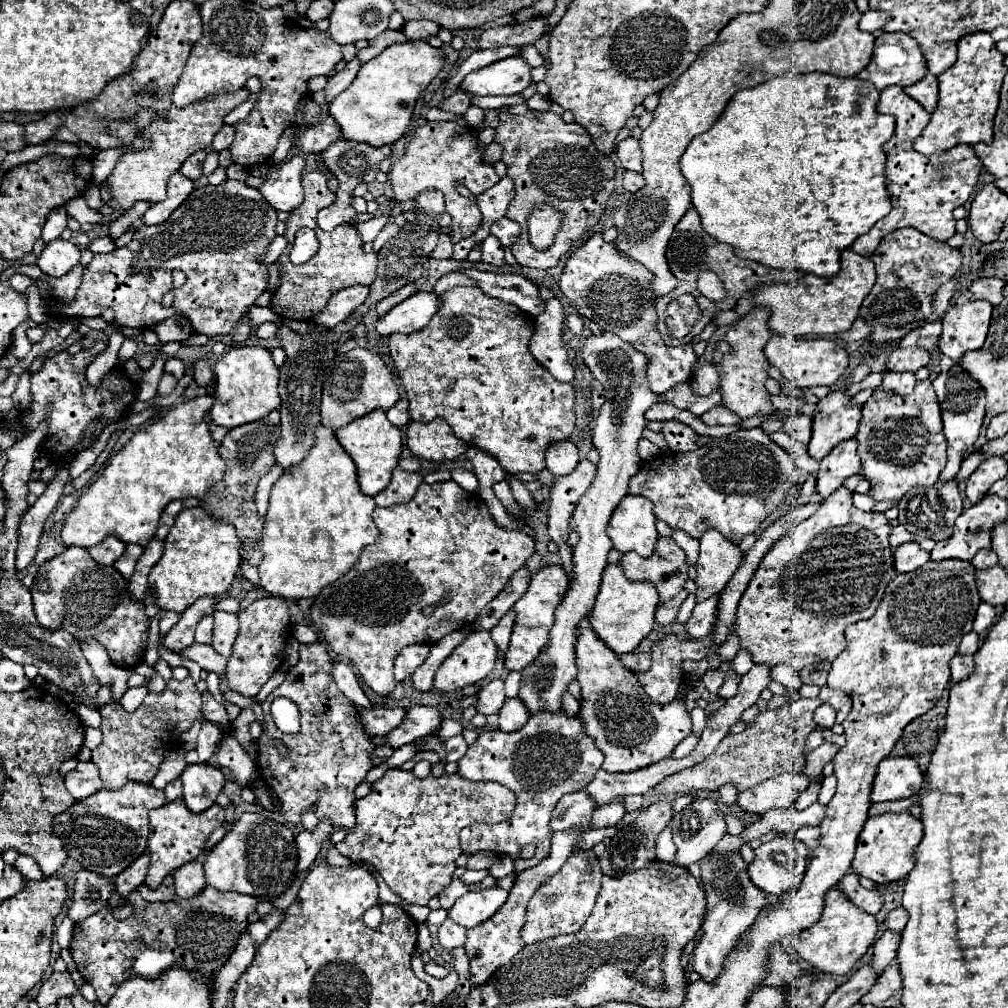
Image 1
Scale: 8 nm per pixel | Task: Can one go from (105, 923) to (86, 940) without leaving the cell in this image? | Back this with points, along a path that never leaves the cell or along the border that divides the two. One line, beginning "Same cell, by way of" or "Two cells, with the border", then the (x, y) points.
Same cell, by way of (97, 932)

